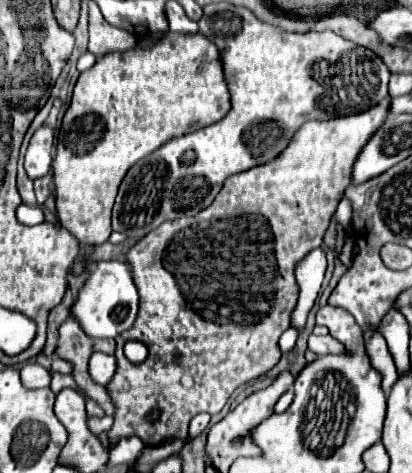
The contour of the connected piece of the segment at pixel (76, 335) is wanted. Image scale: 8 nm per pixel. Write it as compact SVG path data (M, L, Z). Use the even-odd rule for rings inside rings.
M66 319L66 323L60 327L60 335L58 335L58 347L56 347L56 355L70 361L74 365L74 379L78 383L78 387L90 397L94 399L106 415L114 413L114 405L112 399L108 397L108 391L102 385L96 385L90 379L88 373L88 359L94 351L104 351L107 354L114 354L116 342L114 339L92 339L84 333L84 329L80 329L80 323L76 319Z

